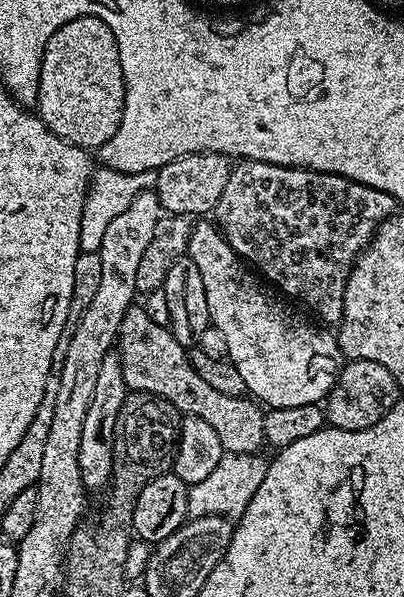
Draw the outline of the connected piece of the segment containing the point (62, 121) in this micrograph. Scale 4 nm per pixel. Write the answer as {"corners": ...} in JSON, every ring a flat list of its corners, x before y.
{"corners":[[81,16,64,24,48,40,41,60,40,90,37,92,37,113,53,134,65,141,80,146,86,151,95,151,115,135,122,123,126,89,122,63,114,33,107,23,95,16]]}

